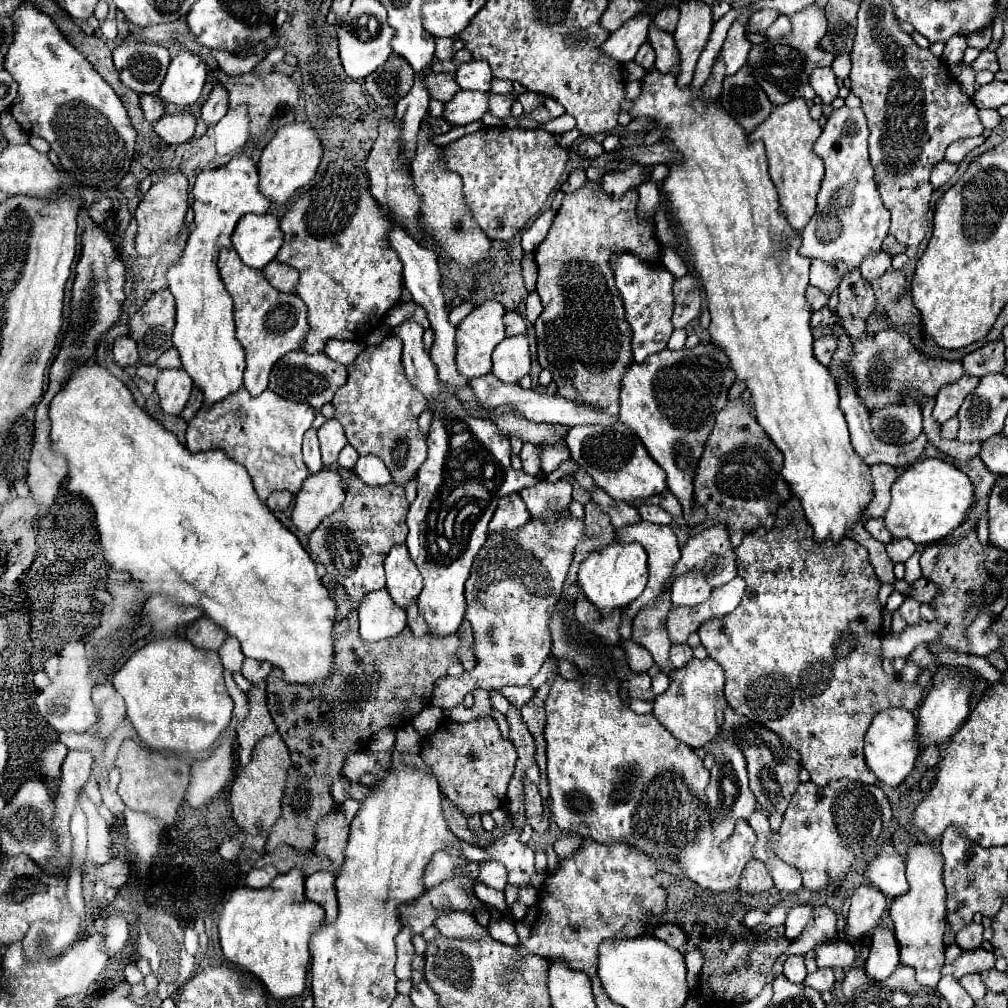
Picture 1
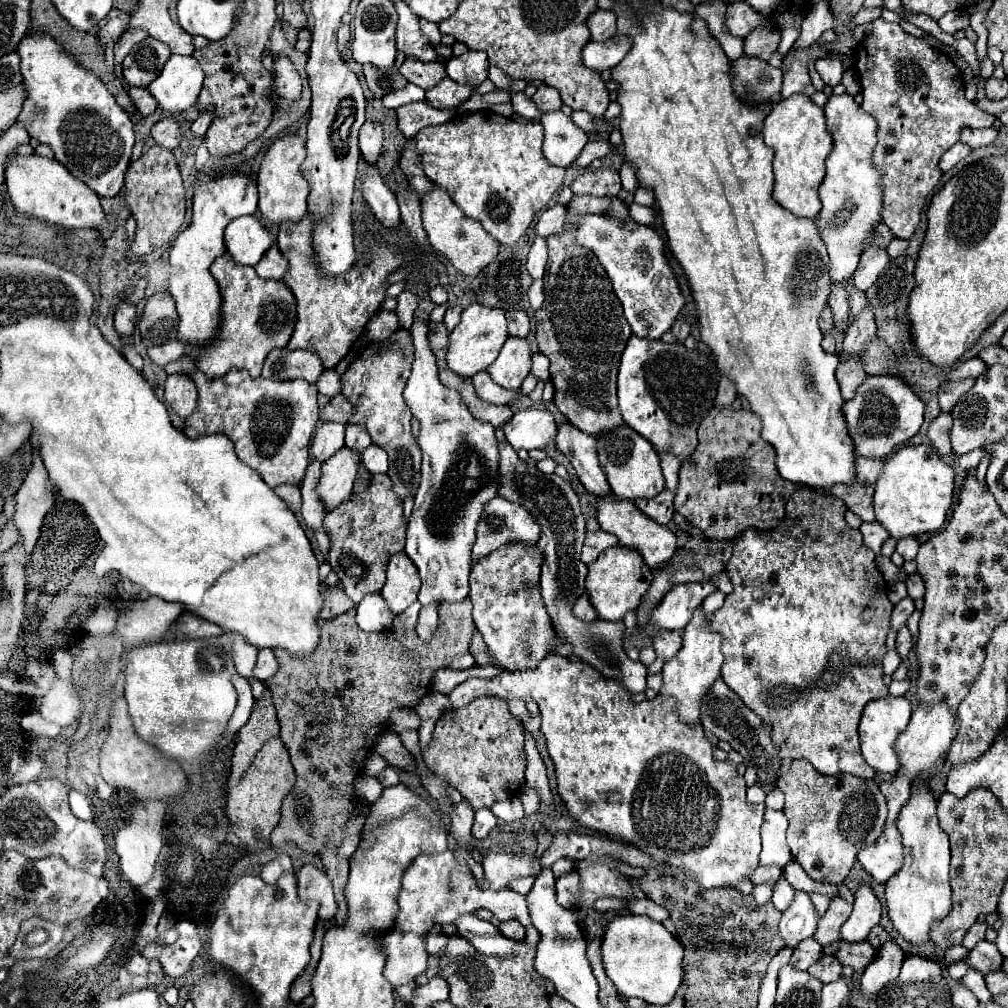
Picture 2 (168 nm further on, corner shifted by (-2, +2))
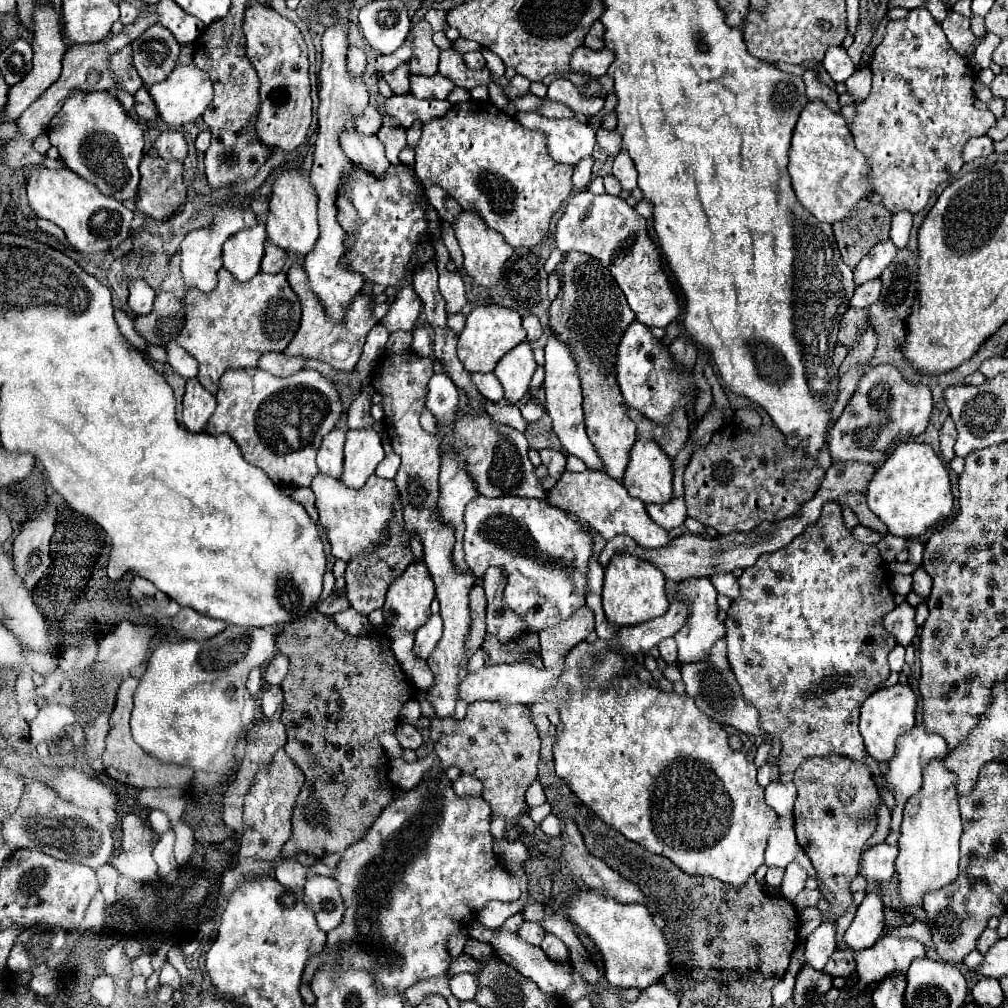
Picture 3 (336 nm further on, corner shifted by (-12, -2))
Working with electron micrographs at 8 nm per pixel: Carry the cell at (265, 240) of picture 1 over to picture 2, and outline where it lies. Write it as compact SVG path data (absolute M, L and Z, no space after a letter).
M254 215L238 217L224 229L226 253L238 265L254 267L272 243L272 233Z

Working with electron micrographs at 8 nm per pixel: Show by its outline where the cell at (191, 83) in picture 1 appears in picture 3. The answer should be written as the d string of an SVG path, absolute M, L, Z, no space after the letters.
M194 63L178 65L170 73L170 77L166 81L152 85L148 91L150 91L150 95L152 95L154 103L156 103L156 109L158 109L160 117L172 129L196 121L198 117L202 117L206 107L212 103L212 83L210 83L210 77L206 75L206 71L198 69Z

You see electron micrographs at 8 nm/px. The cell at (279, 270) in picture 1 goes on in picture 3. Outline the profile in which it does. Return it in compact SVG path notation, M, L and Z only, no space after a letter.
M266 243L266 253L262 259L262 271L264 273L280 273L286 261L286 251L282 251L280 247Z

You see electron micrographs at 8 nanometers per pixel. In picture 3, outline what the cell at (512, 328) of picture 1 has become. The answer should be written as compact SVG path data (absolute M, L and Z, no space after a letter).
M528 315L528 317L524 317L524 319L522 319L522 327L524 327L524 331L526 331L526 341L528 341L528 343L540 339L540 335L542 335L542 327L540 327L540 321L538 321L536 315Z

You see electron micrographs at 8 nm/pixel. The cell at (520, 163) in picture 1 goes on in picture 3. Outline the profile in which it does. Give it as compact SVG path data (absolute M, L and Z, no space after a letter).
M476 99L454 105L442 119L434 119L422 127L414 173L424 187L440 185L462 209L478 213L484 223L504 235L506 243L512 247L538 245L548 231L552 215L572 191L572 167L560 165L550 157L546 135L542 135L542 131L530 131L496 105Z

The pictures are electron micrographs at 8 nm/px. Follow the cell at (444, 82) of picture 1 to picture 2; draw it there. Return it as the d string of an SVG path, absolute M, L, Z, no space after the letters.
M406 57L406 61L400 65L400 73L410 83L416 83L422 89L434 87L446 75L444 63L424 63L424 61L414 59L414 57Z

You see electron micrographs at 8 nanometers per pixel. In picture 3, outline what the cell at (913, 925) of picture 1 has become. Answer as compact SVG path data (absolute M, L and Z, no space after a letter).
M932 761L924 771L922 791L912 795L904 807L902 833L898 839L900 855L896 859L896 873L900 877L900 901L908 907L922 907L922 899L930 891L948 887L958 877L958 841L962 835L962 821L956 801L956 775L950 773L942 761Z

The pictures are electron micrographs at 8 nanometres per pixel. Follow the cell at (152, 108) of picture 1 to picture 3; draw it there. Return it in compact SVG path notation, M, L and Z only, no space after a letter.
M140 87L136 93L134 93L134 101L136 101L136 113L138 117L146 119L146 121L152 121L158 117L158 109L154 107L154 101L150 99L150 93L146 87Z

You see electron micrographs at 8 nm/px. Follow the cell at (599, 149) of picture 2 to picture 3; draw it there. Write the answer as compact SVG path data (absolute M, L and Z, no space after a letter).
M588 157L588 159L582 159L574 167L574 177L572 177L574 189L586 189L590 185L590 181L592 181L592 165L594 165L594 157Z

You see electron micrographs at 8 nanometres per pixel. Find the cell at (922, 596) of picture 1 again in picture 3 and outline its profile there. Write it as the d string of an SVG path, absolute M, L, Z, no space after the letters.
M918 567L918 571L916 571L912 577L914 577L912 591L916 591L916 593L922 595L922 597L928 597L928 595L930 595L930 589L932 589L932 579L930 579L930 575L928 575L922 567Z

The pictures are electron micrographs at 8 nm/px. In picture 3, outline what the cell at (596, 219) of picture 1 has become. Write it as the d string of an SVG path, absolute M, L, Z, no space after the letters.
M570 251L564 255L560 271L562 287L550 305L550 331L558 335L560 343L570 347L578 365L588 437L604 461L606 473L612 479L622 481L628 451L636 441L636 425L626 411L622 393L618 391L618 381L614 379L614 359L618 357L618 339L622 339L622 331L626 331L636 317L628 307L622 289L610 271L600 265L600 261L578 251Z

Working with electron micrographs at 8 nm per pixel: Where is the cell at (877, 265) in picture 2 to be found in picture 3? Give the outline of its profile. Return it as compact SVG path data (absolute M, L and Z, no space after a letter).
M874 279L874 281L868 281L868 283L860 285L854 291L854 297L850 299L850 305L858 307L858 309L868 309L874 301L878 301L880 289L882 289L882 281L880 279Z

